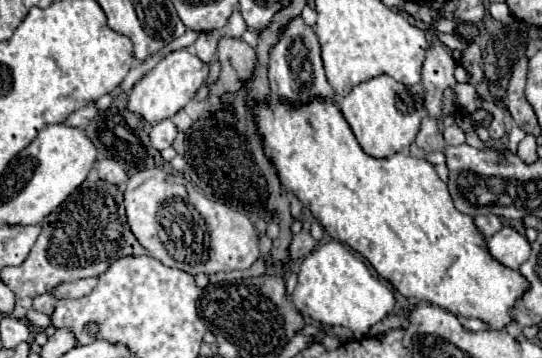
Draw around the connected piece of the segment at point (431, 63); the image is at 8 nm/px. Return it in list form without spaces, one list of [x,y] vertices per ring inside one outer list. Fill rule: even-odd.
[[[432,44],[422,68],[422,86],[424,86],[424,102],[430,116],[440,120],[442,114],[442,92],[446,86],[454,88],[456,60],[450,54],[448,46]]]

